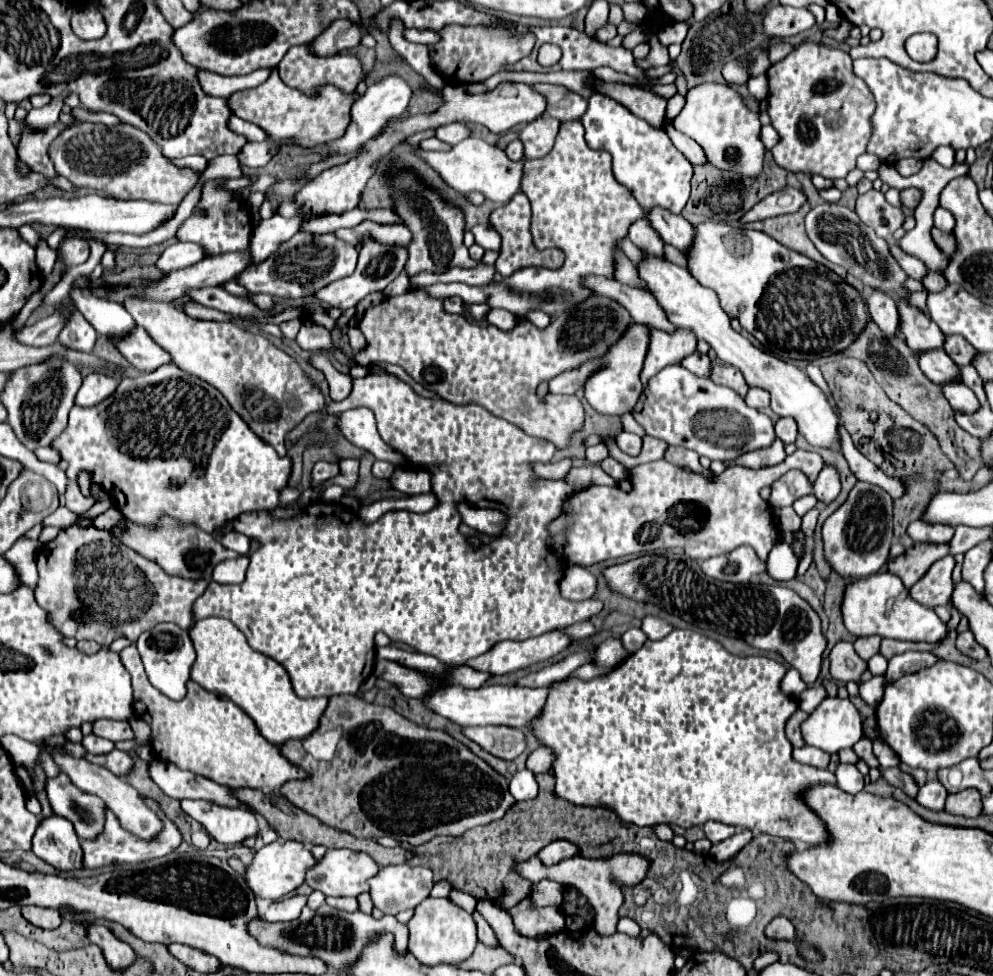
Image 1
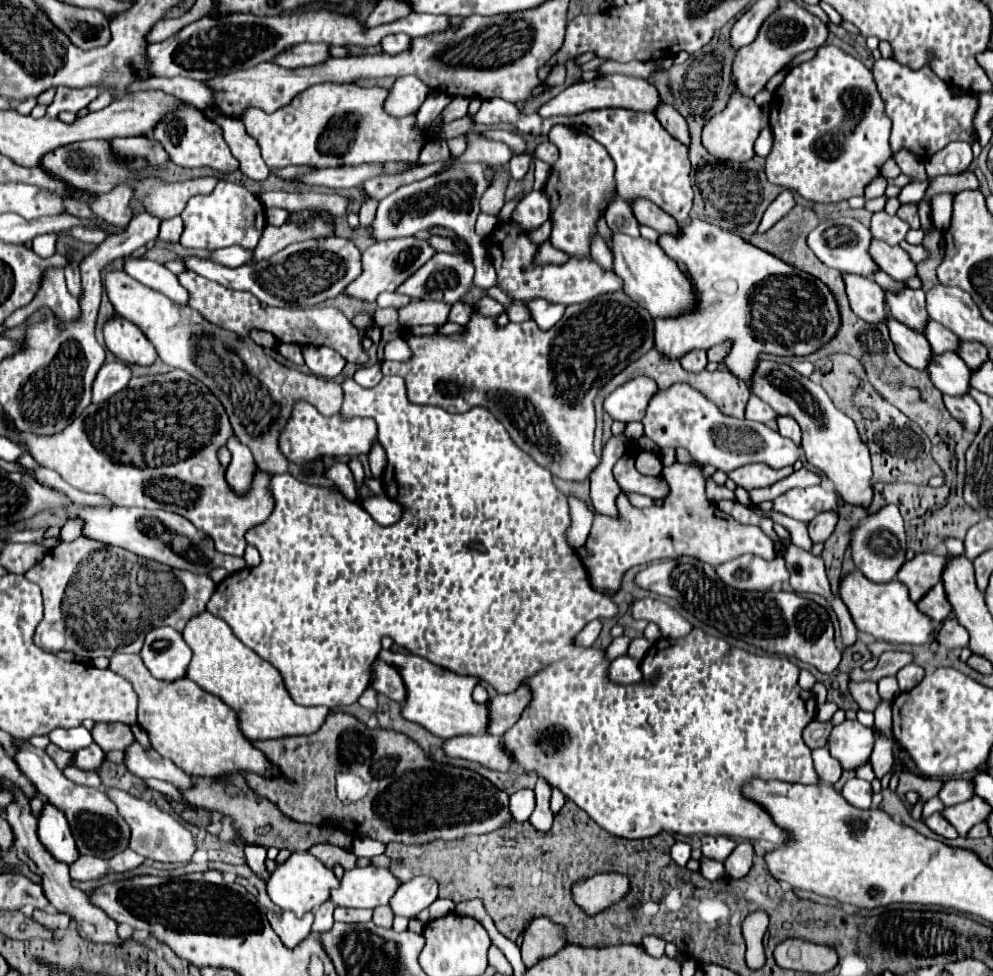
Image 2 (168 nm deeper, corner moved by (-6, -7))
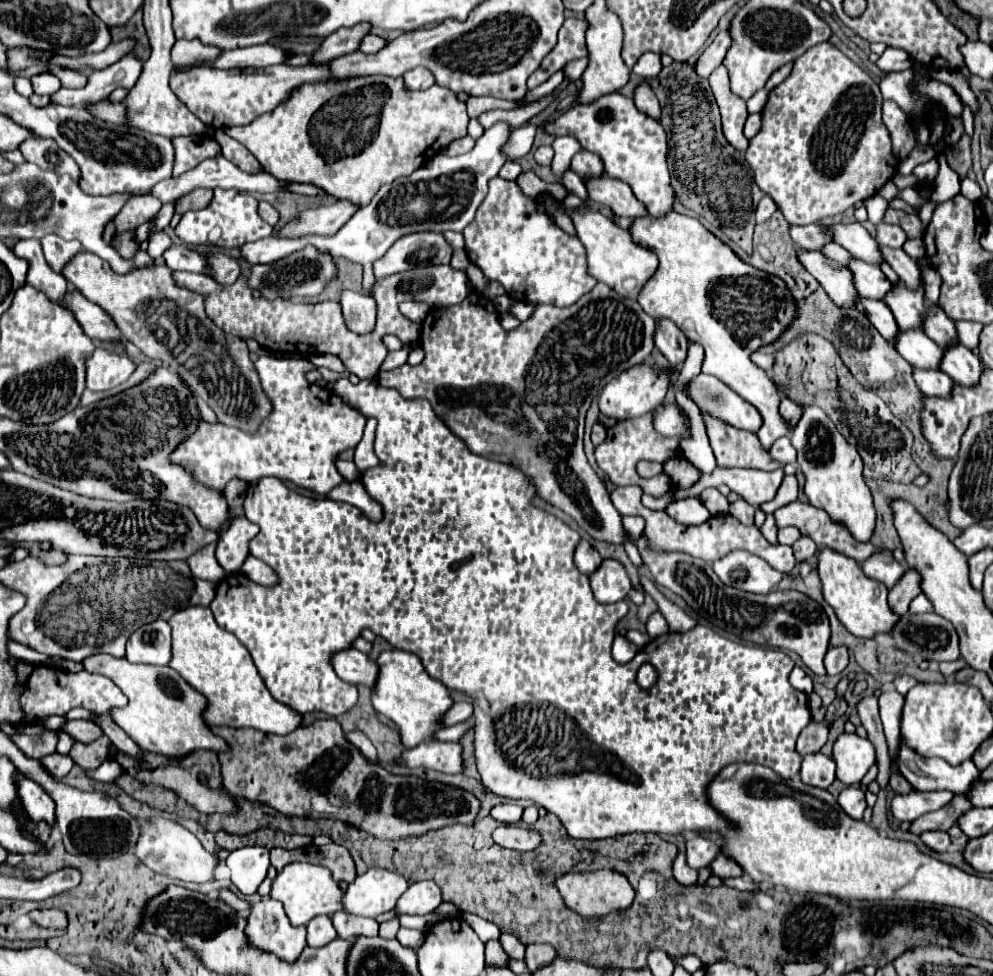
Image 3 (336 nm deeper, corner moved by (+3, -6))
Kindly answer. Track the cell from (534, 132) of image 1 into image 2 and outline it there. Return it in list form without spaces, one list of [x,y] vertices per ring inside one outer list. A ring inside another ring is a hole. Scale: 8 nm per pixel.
[[[544,141],[544,143],[540,143],[540,145],[534,149],[534,155],[536,155],[536,159],[540,159],[540,161],[544,161],[544,163],[554,163],[554,161],[558,159],[558,149],[556,149],[556,145],[552,145],[550,141]]]

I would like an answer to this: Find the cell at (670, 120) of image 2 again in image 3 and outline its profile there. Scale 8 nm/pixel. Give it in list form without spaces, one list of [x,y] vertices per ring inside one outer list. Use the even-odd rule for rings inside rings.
[[[643,82],[643,84],[639,84],[639,86],[635,88],[633,100],[635,100],[635,106],[637,106],[643,114],[653,116],[653,118],[659,118],[659,116],[661,116],[661,108],[659,108],[657,96],[653,94],[653,90],[651,90],[651,86],[649,86],[647,82]]]

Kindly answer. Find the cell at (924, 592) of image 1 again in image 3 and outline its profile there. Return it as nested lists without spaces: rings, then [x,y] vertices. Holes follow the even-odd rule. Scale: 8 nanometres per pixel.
[[[919,594],[913,602],[911,602],[911,608],[909,608],[909,612],[911,614],[923,614],[923,612],[933,612],[933,606],[931,606],[931,602],[923,596],[923,594]]]

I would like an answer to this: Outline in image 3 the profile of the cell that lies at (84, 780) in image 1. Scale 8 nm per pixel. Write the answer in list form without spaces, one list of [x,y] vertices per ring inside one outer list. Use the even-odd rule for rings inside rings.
[[[157,816],[157,818],[151,818],[151,822],[157,828],[159,836],[155,836],[155,838],[141,836],[137,842],[137,848],[135,848],[137,858],[145,866],[149,866],[153,872],[159,872],[159,874],[165,874],[165,876],[175,878],[175,880],[183,880],[183,882],[203,884],[203,882],[217,880],[215,870],[219,866],[219,860],[215,854],[211,854],[203,848],[203,844],[199,842],[199,838],[195,834],[191,834],[187,828],[183,828],[181,824],[177,824],[169,818]]]

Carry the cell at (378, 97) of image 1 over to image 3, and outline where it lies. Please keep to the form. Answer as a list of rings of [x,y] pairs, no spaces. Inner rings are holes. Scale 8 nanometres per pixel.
[[[415,68],[415,70],[409,70],[405,76],[405,86],[409,90],[421,90],[421,88],[431,88],[435,84],[435,76],[427,70],[427,68]]]

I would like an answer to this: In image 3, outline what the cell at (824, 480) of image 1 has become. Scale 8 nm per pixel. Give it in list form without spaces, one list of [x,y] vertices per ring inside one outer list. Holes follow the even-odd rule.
[[[801,536],[801,538],[793,544],[793,552],[795,552],[795,560],[797,560],[797,562],[803,562],[803,560],[809,560],[809,558],[817,552],[817,544],[813,544],[811,538]]]

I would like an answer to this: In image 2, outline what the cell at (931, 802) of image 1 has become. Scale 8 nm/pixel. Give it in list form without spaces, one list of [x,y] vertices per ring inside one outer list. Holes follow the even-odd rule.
[[[938,811],[938,813],[932,813],[926,821],[924,821],[934,833],[938,833],[938,835],[942,835],[942,837],[948,837],[948,839],[954,839],[954,837],[958,837],[958,833],[956,833],[956,829],[950,825],[950,823],[946,823],[946,819],[944,819],[944,815],[942,815],[942,811]]]

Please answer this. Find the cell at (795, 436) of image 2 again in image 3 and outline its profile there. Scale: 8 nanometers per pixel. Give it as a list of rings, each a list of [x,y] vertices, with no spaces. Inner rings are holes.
[[[783,398],[783,402],[781,402],[781,416],[793,426],[793,424],[797,424],[799,422],[799,418],[801,418],[801,414],[803,414],[803,408],[801,406],[797,406],[793,400],[789,400],[789,398]]]

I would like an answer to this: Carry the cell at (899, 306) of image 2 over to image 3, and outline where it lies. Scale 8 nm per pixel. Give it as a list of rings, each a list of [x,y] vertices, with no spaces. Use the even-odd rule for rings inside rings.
[[[851,258],[847,268],[853,274],[853,284],[863,298],[877,298],[883,300],[885,290],[889,290],[891,282],[885,278],[881,268],[877,264],[863,262],[859,258]]]

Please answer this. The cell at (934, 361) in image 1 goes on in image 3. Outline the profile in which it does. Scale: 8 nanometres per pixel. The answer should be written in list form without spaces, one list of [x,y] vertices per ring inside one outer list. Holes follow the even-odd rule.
[[[859,296],[855,300],[855,308],[869,318],[869,322],[879,330],[879,334],[885,340],[893,340],[897,336],[897,330],[899,330],[897,322],[893,314],[889,314],[889,308],[885,306],[883,300],[871,300],[871,298]]]

